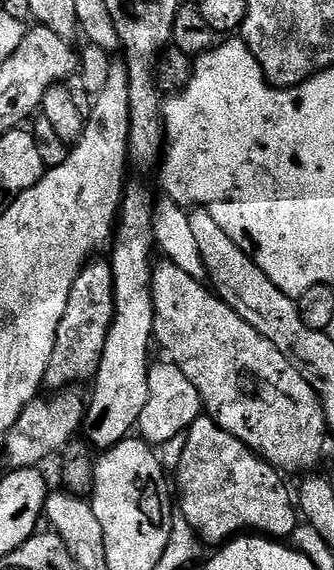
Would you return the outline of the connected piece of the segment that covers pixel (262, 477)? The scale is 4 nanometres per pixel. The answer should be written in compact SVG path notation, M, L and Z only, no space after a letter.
M206 414L198 416L185 435L185 450L177 469L177 508L204 545L219 546L240 534L291 537L297 523L297 504L279 469L245 442L233 438L229 430L221 430Z

